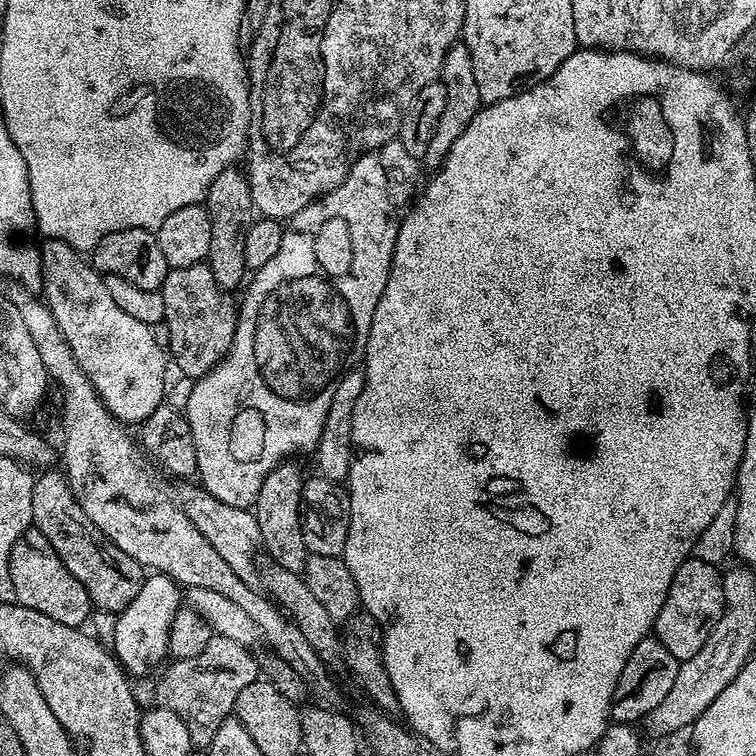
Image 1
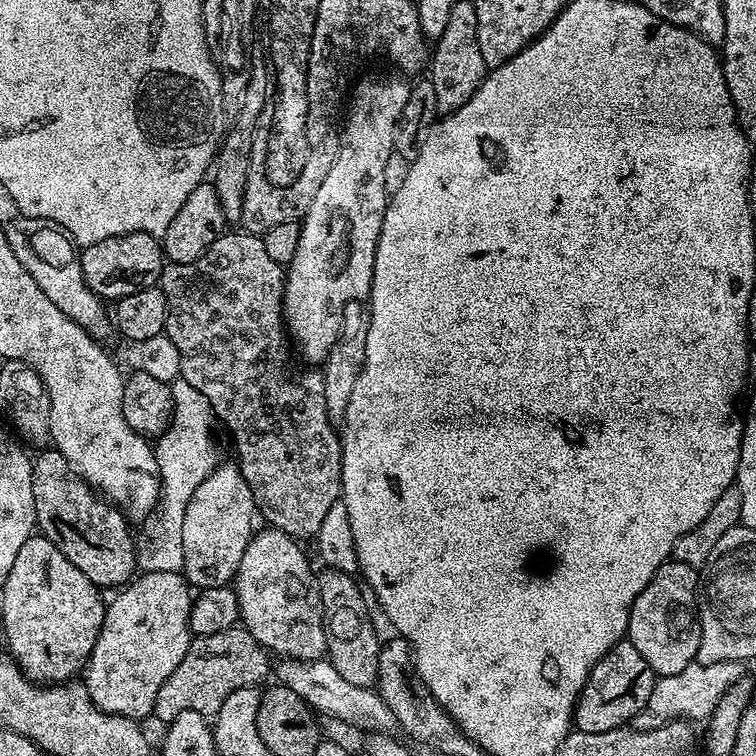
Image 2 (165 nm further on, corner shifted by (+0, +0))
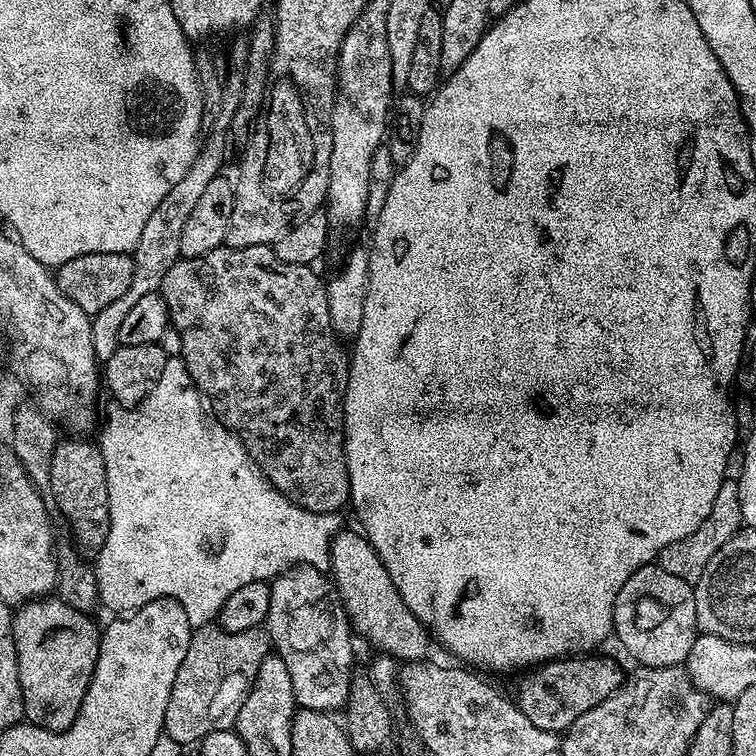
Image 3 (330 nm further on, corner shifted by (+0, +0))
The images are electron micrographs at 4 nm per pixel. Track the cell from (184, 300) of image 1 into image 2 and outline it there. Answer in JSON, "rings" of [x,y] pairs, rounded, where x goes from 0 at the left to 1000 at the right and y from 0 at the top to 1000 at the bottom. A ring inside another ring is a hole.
{"rings":[[[321,304],[298,306],[296,311],[286,316],[276,325],[272,336],[250,349],[218,348],[217,358],[212,361],[210,382],[220,394],[220,426],[217,439],[226,452],[235,460],[235,470],[239,474],[238,497],[257,516],[272,526],[280,538],[280,549],[287,557],[291,556],[307,570],[307,582],[312,586],[312,598],[317,602],[315,618],[320,632],[325,632],[325,643],[331,643],[333,663],[339,667],[339,676],[343,687],[349,687],[351,694],[366,698],[385,709],[393,717],[411,716],[421,706],[421,696],[426,696],[426,689],[431,685],[437,669],[442,669],[451,660],[450,649],[450,590],[451,578],[442,567],[442,557],[434,552],[431,542],[431,526],[429,525],[429,493],[423,489],[407,489],[413,492],[386,492],[381,493],[374,487],[376,476],[376,450],[378,451],[378,435],[376,431],[376,414],[373,411],[373,393],[376,390],[376,373],[378,369],[377,356],[357,336],[352,336],[352,325],[343,311]]]}

